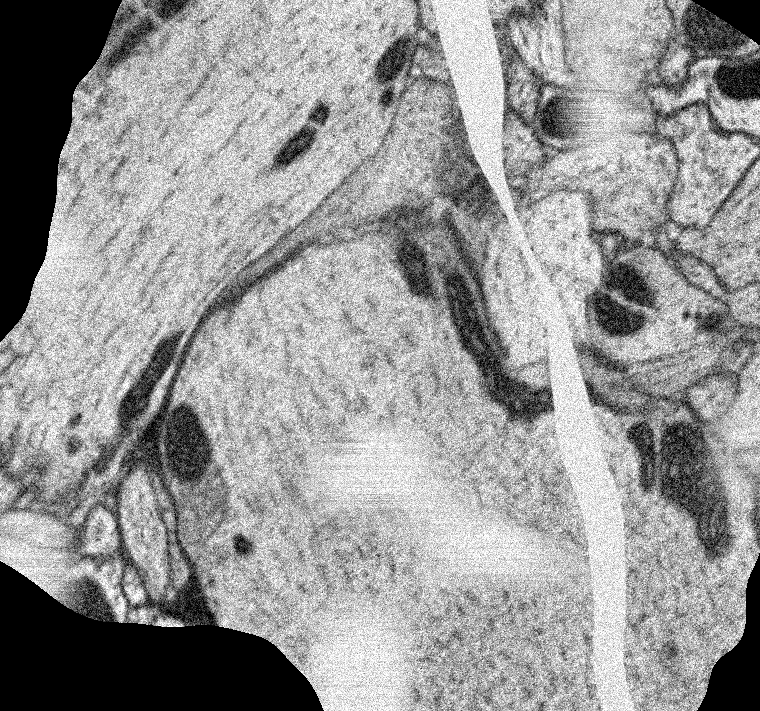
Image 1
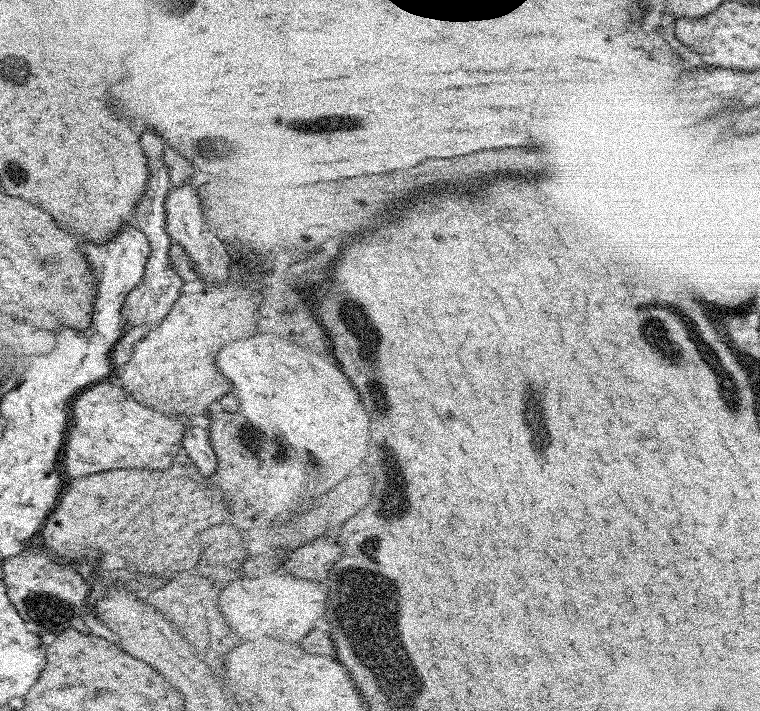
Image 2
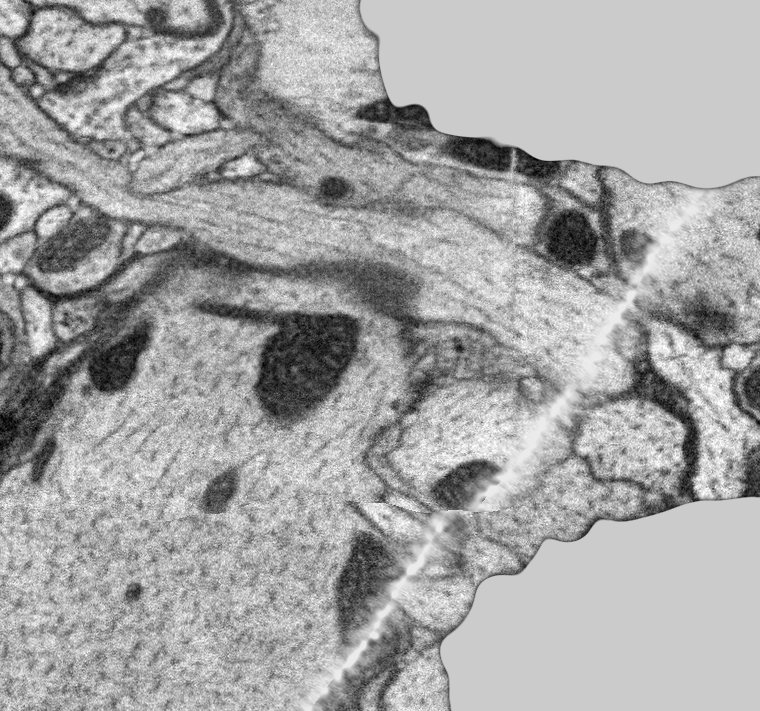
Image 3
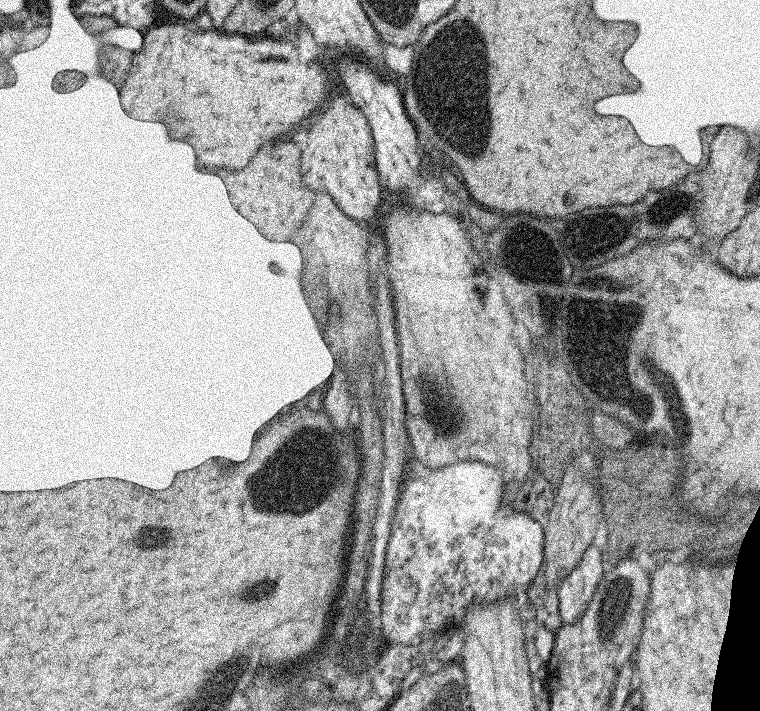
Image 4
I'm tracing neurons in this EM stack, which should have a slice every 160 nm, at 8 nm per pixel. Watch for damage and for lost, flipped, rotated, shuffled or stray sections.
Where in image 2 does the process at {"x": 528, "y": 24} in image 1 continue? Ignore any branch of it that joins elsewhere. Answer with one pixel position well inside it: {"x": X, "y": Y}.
{"x": 11, "y": 459}

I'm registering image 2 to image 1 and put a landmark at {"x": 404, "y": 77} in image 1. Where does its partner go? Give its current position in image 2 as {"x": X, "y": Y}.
{"x": 187, "y": 172}

